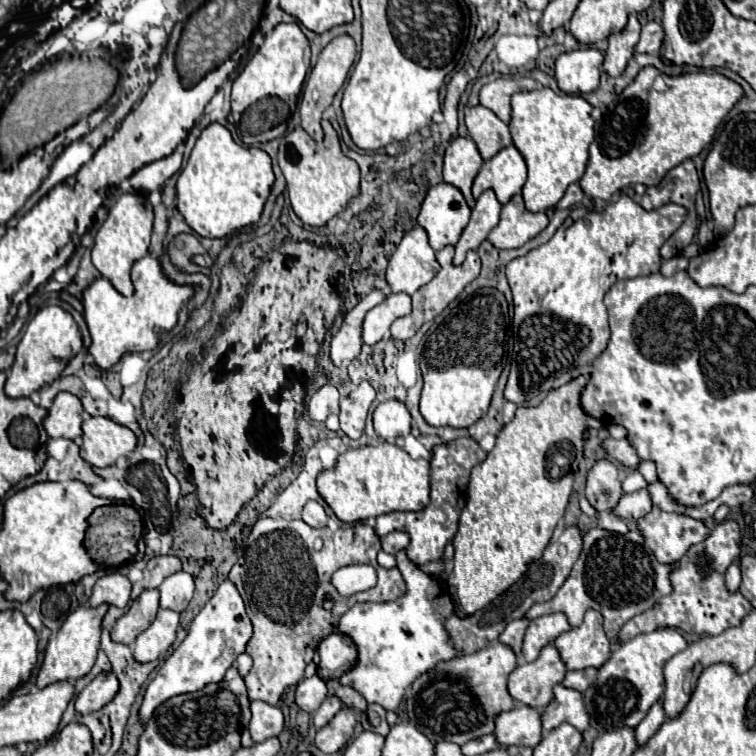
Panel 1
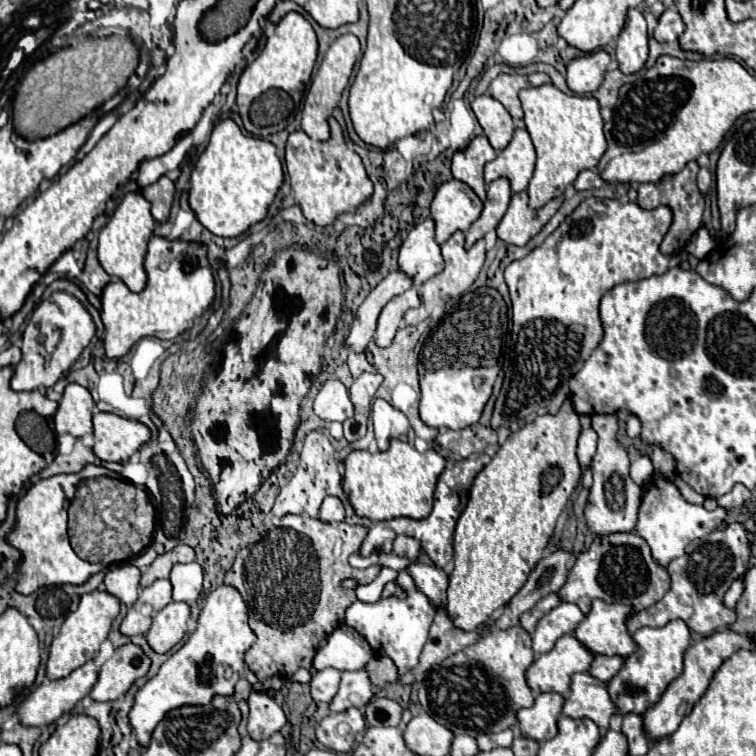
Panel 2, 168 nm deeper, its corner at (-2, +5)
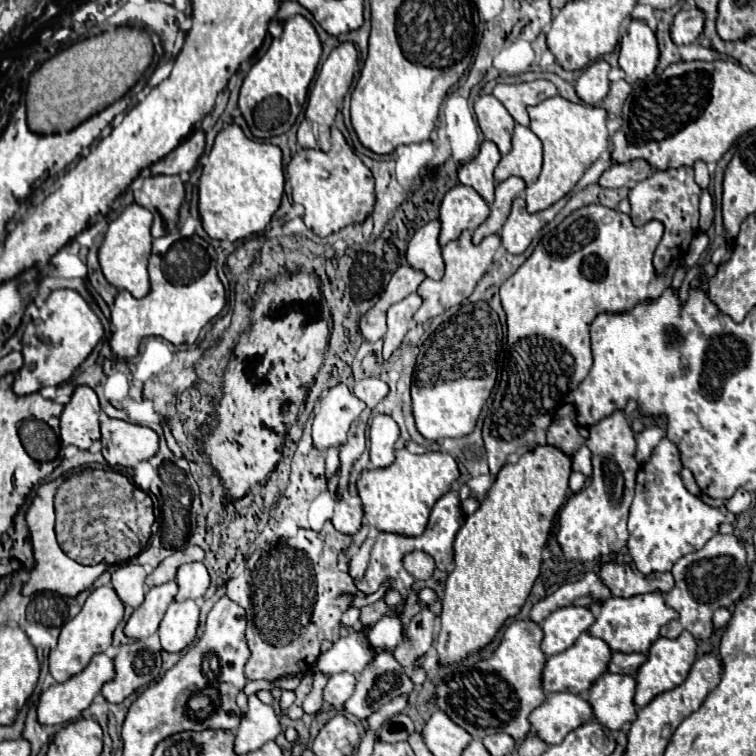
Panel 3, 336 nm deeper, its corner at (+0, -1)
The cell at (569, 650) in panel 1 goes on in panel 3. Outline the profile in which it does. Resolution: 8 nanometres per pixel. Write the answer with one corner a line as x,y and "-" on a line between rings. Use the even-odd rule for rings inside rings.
646,593
646,595
636,595
632,599
616,599
610,597
600,605
600,611
596,615
596,621
590,625
588,633
592,637
598,637
608,643
612,651
620,653
648,653
648,647
652,645
654,639
658,639
658,631
662,625
668,621
676,619
676,611
666,607
664,597
660,593

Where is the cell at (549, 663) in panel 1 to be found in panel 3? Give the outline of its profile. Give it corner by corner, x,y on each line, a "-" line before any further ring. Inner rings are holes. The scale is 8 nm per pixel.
582,633
572,647
546,659
546,665
542,671
542,689
546,693
554,693
554,691
568,691
568,693
576,693
576,695
584,693
600,675
606,673
610,657
612,657
612,651
608,649
608,645
602,639

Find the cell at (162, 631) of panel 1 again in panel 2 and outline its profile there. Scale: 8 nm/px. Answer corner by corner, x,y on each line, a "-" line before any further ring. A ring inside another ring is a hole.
170,603
156,617
146,633
150,647
156,653
168,653
186,633
186,621
190,617
190,605

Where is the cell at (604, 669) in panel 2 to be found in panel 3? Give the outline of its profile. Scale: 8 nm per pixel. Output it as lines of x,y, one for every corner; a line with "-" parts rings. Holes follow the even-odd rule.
612,653
612,659
608,663
608,671
610,673
622,673
622,675
632,675
638,671
640,663
644,663
644,655
636,655
636,653

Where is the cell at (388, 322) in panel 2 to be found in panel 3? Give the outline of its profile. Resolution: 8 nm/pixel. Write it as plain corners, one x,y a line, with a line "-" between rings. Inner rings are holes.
410,293
408,297
404,297
402,301
394,303
390,309
388,309
388,315
386,315
386,323
388,323
388,331
384,335
384,359
388,359
392,355
392,351
396,351
408,331
408,323
410,319
414,317
414,313
418,311
422,299
420,295
416,293

